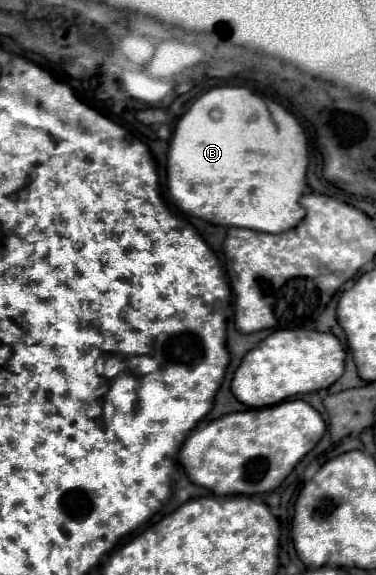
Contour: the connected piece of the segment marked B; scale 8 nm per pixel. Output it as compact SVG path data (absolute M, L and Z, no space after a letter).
M225 85L225 87L213 87L207 93L203 93L187 109L187 113L177 121L175 133L173 133L171 143L169 143L169 153L167 153L167 187L169 187L171 201L187 215L193 215L193 217L199 217L199 219L205 219L213 225L223 225L223 227L245 227L245 229L263 231L263 233L285 233L289 229L295 229L307 215L305 207L299 201L303 197L305 187L307 187L307 167L309 167L309 143L307 143L307 135L305 135L301 123L291 113L283 111L283 125L277 125L271 119L271 113L259 95L255 95L247 87Z

